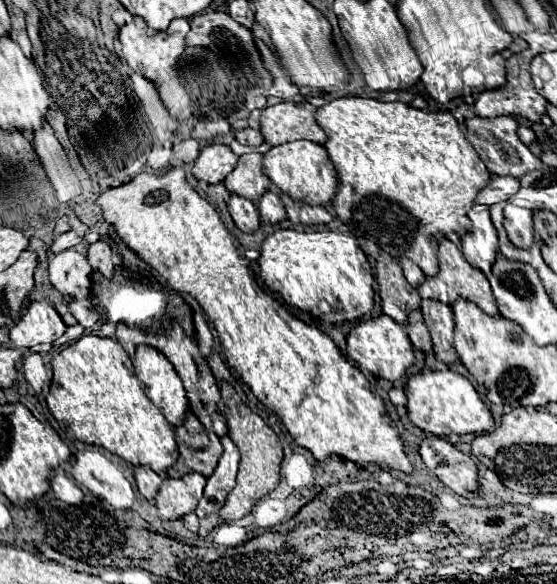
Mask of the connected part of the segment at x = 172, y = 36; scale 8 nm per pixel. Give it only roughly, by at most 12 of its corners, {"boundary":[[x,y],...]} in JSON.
{"boundary":[[134,16],[120,28],[120,58],[156,86],[174,118],[190,106],[178,56],[188,20],[146,34]]}

